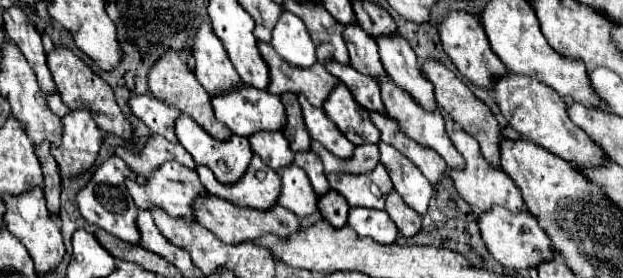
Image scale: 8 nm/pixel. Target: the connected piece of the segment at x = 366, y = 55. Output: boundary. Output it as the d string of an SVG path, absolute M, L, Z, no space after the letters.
M359 24L345 26L343 38L345 38L347 48L349 48L351 66L357 72L373 78L375 82L379 82L381 78L389 78L383 64L381 64L381 60L379 60L377 42L373 42L373 38L369 38L365 34L365 30L361 30Z

